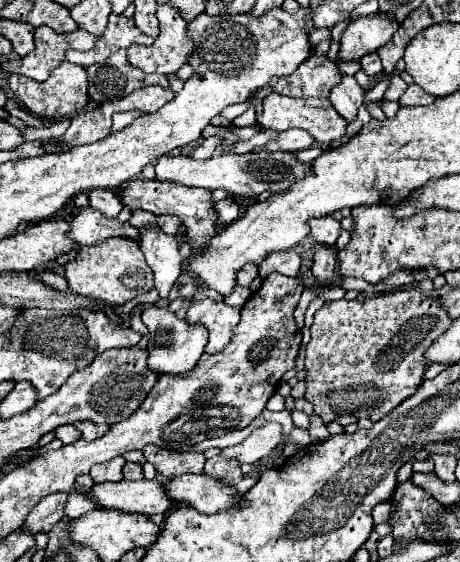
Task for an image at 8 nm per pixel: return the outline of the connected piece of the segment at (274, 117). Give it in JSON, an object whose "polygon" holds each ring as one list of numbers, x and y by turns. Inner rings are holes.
{"polygon":[[271,92,263,100,263,114,257,120,263,128,275,128,275,130,289,130,289,128,303,128,307,130,317,142,321,144,331,144,339,138,343,138,347,122,333,110,333,104,327,98,289,98]]}

